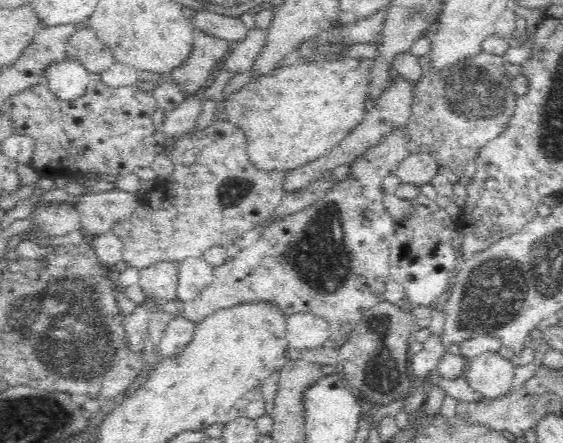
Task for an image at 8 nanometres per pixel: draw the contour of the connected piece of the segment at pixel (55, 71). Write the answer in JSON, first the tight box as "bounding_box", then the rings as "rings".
{"bounding_box":[44,57,95,101],"rings":[[[64,57],[46,68],[44,73],[48,89],[59,100],[74,101],[82,97],[95,76],[80,62]]]}

